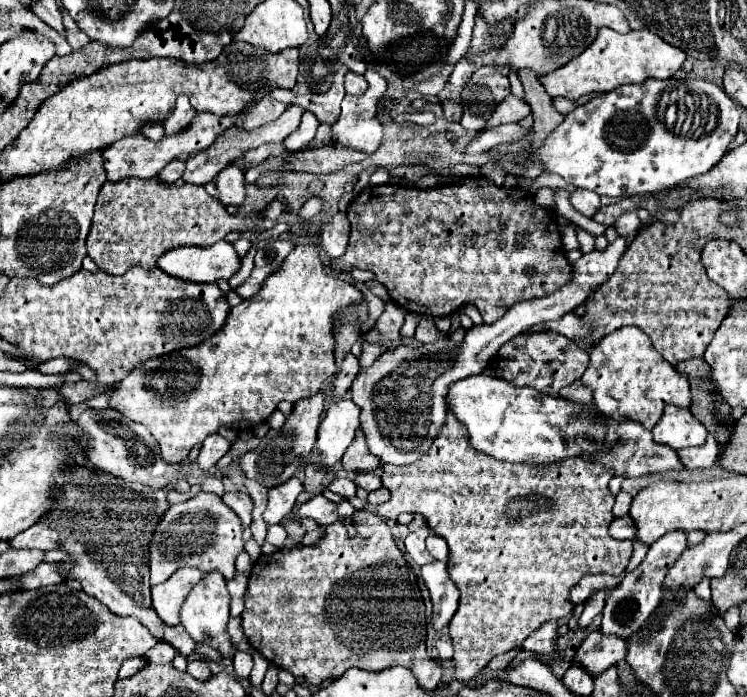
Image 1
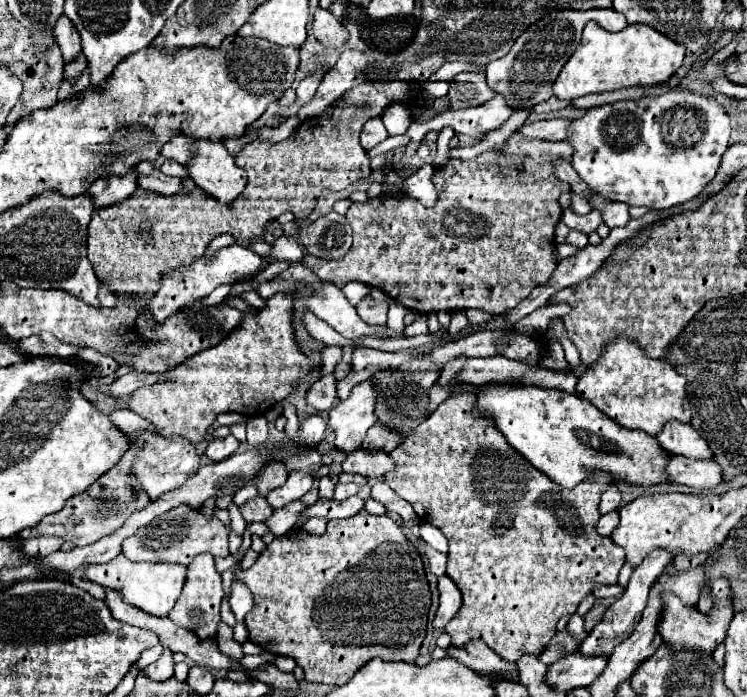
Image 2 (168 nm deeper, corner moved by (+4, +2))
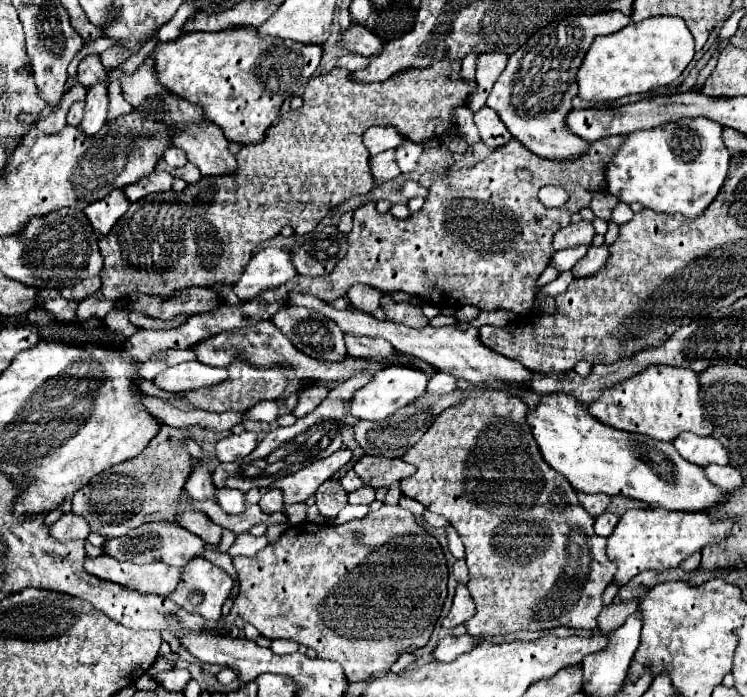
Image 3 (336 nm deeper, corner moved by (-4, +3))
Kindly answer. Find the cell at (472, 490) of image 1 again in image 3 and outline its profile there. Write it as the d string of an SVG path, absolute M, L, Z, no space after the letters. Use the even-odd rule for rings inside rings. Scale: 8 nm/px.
M481 394L481 396L467 396L461 406L451 406L443 410L431 428L425 432L425 436L413 444L403 460L417 466L417 472L411 478L401 480L401 492L417 502L421 502L427 510L445 516L451 526L459 532L463 546L465 546L465 560L469 568L469 582L467 588L471 592L471 598L475 602L475 616L465 622L467 634L471 636L505 636L505 634L517 634L521 630L543 630L543 628L555 628L555 626L565 626L565 628L581 628L581 630L593 630L597 628L595 618L603 610L603 592L605 588L613 582L613 576L617 572L615 560L609 560L605 548L607 548L607 538L597 536L593 530L595 518L581 506L577 492L571 488L571 484L559 476L551 466L545 464L545 460L539 456L539 448L535 446L535 440L531 436L531 430L527 428L527 404L519 396L503 396L503 394Z

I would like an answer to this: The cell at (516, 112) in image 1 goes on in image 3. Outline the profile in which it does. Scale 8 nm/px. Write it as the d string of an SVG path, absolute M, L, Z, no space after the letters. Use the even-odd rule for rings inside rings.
M489 106L479 108L479 110L473 114L473 120L475 120L477 128L479 128L481 140L483 140L485 144L489 144L489 146L495 146L495 148L497 148L497 146L507 144L507 142L513 138L511 132L507 132L507 128L505 128L503 120L499 118L499 114L497 114L495 110L491 110Z

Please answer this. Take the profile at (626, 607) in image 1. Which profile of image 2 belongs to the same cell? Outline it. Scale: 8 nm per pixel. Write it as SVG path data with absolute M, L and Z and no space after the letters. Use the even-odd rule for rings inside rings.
M655 549L653 553L649 553L645 557L645 561L633 571L633 575L629 579L629 585L625 587L623 595L605 611L601 623L597 623L595 629L591 631L591 635L579 645L579 653L583 653L585 657L609 657L613 653L613 649L633 633L633 629L639 623L641 613L643 613L645 605L647 605L649 589L655 583L655 579L663 573L663 569L665 569L665 565L669 561L671 561L671 555L665 549Z

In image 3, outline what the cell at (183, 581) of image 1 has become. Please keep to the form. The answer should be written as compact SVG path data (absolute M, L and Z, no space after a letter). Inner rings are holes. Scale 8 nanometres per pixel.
M101 554L97 558L87 558L85 568L87 572L99 576L101 580L111 580L115 584L121 584L123 588L131 588L145 596L173 594L183 574L183 568L167 566L163 562L151 562L151 564L137 566L137 564L119 562L107 554Z

